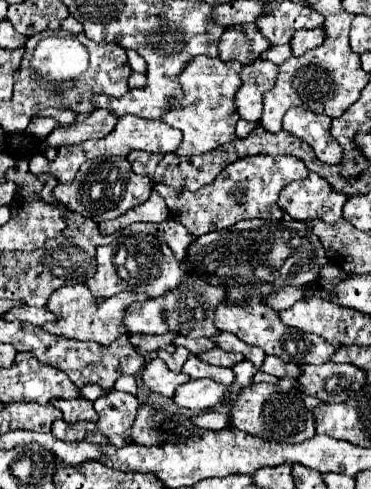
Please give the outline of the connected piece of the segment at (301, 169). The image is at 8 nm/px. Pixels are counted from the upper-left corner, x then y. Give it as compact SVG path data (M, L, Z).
M246 156L228 164L210 186L202 186L198 192L170 188L166 184L154 184L154 188L166 200L172 218L180 220L194 236L202 236L214 230L230 228L240 220L280 220L284 216L276 204L280 190L294 180L304 180L308 174L310 172L304 162L292 156Z

